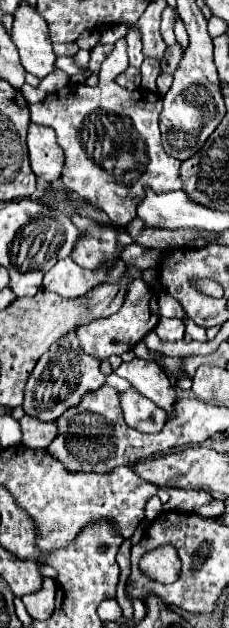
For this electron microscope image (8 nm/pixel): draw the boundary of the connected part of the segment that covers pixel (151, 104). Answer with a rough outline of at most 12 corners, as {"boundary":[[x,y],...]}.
{"boundary":[[125,39],[97,87],[29,107],[65,151],[63,187],[117,229],[147,191],[183,187],[161,97],[129,91]]}

